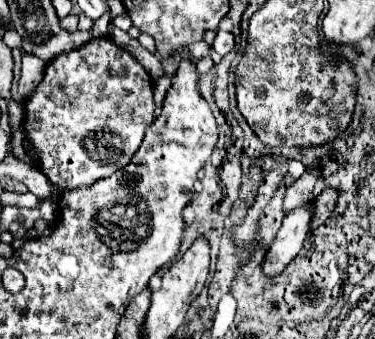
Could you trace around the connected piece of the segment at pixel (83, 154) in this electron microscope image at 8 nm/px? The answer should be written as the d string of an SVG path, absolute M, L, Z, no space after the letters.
M103 38L103 40L93 40L81 48L75 48L71 52L63 52L61 56L57 56L55 60L51 60L45 68L45 76L43 82L37 86L37 90L27 98L25 102L25 134L29 144L33 146L33 152L37 152L37 168L59 188L59 190L67 190L67 188L87 188L91 186L95 180L107 178L111 174L115 174L119 168L125 168L129 164L129 160L133 158L133 154L137 152L137 148L141 146L141 140L145 136L147 126L151 126L151 122L155 120L155 100L153 100L153 80L149 76L149 72L121 46L113 44L111 38Z

